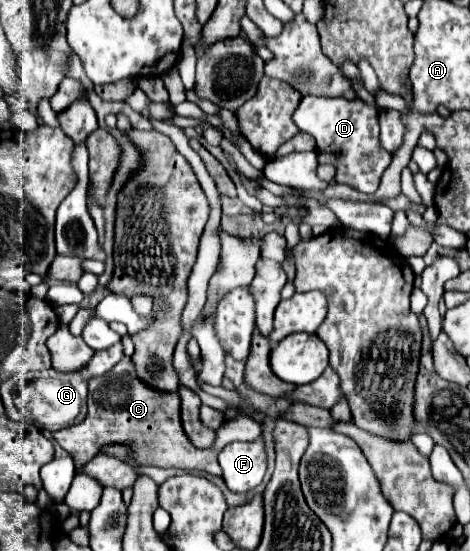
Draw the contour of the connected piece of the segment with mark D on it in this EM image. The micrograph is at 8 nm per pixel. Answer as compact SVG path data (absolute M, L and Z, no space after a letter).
M305 96L293 114L299 130L309 132L317 140L319 164L335 166L335 182L347 184L359 192L375 192L379 188L381 174L391 162L391 154L379 144L379 122L377 108L357 100Z

